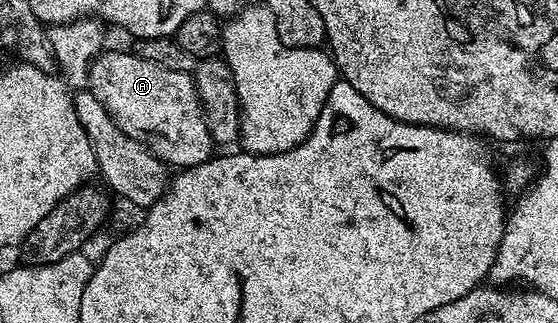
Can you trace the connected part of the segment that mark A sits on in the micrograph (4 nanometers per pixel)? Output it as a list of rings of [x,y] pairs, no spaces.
[[[101,52],[93,59],[92,66],[89,68],[87,89],[96,97],[98,104],[106,108],[114,124],[118,124],[118,128],[126,132],[126,136],[130,136],[130,140],[142,144],[169,167],[197,166],[213,157],[212,134],[208,130],[208,122],[204,119],[204,105],[200,103],[196,82],[191,73],[174,72],[170,68],[150,64],[150,60],[142,60],[131,52],[125,54]]]

